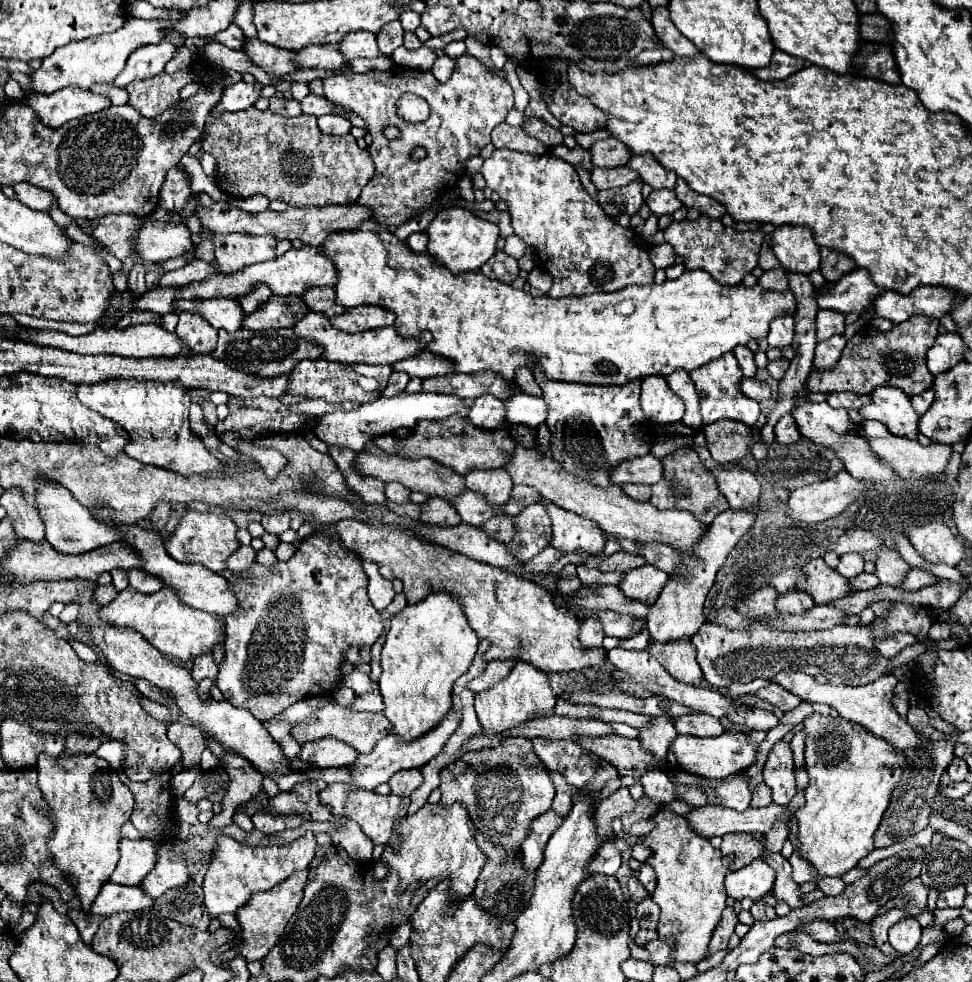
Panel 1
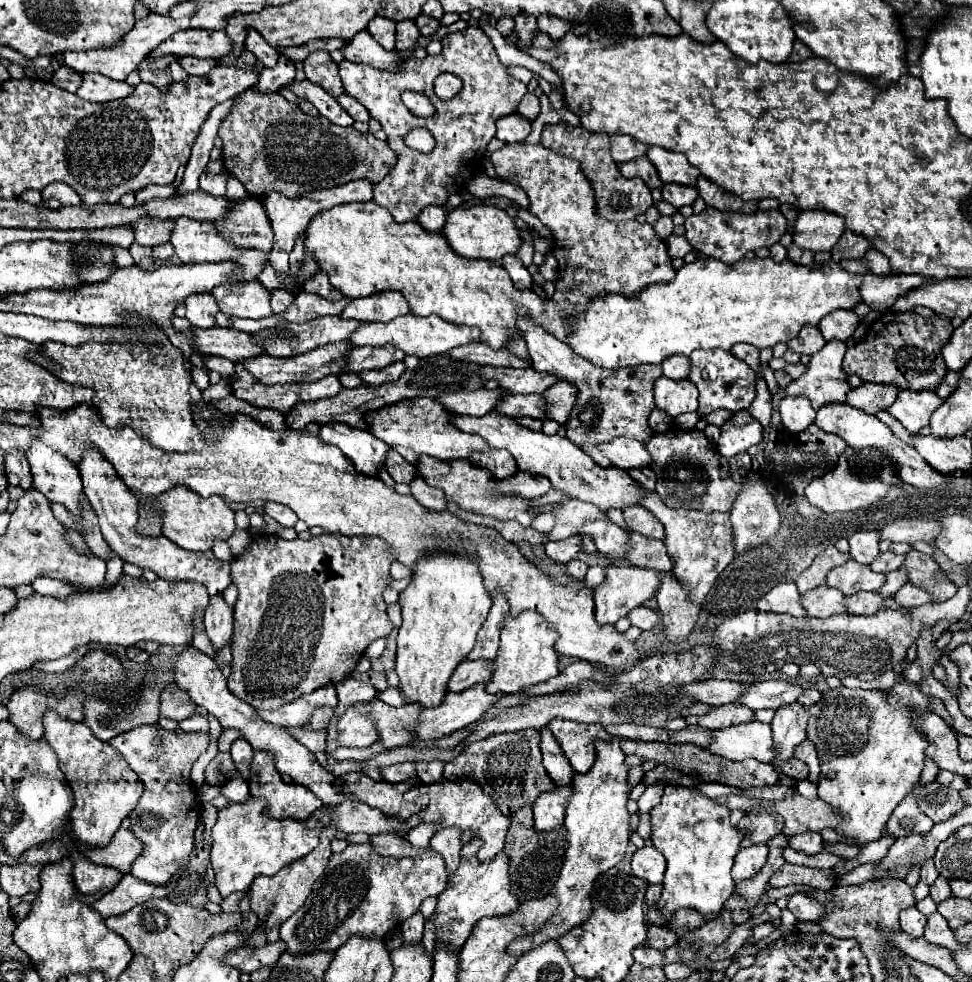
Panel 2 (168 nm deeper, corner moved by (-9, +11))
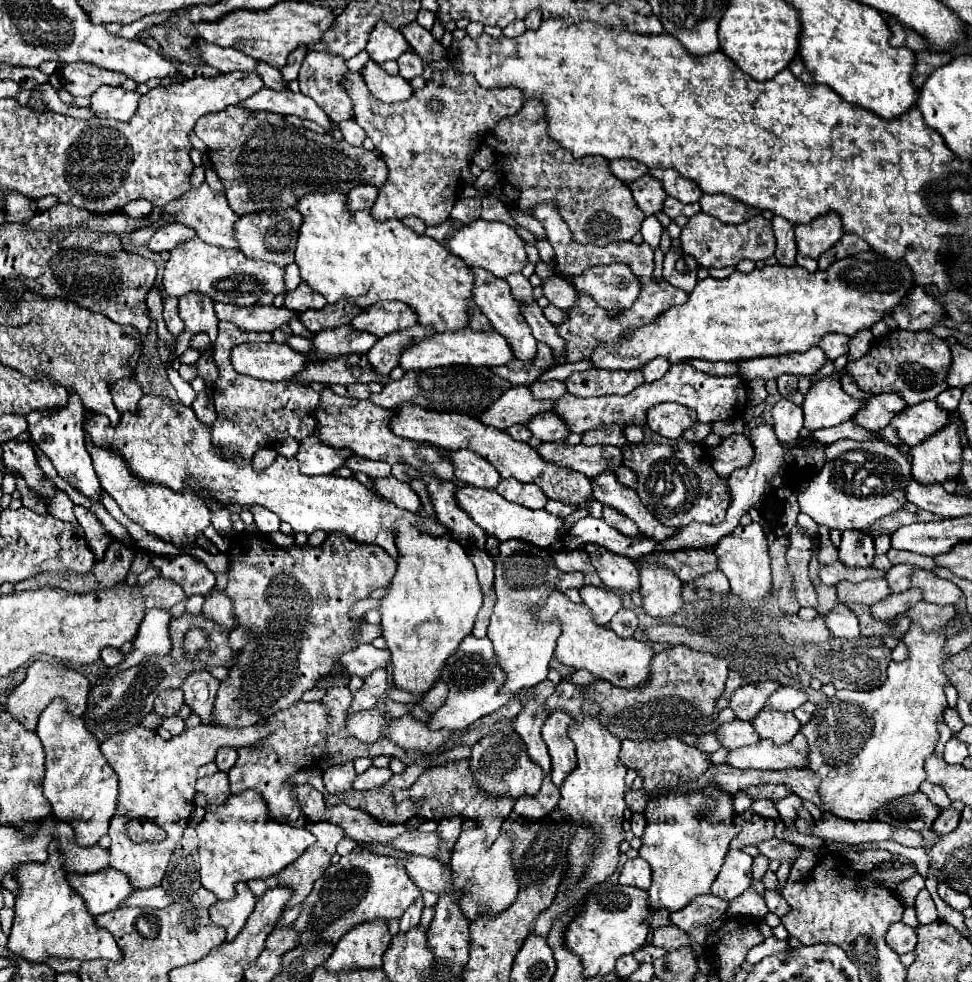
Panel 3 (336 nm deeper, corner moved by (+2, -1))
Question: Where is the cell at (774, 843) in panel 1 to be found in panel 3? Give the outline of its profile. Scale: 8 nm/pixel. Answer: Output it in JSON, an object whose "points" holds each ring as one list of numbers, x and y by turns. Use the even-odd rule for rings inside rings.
{"points":[[700,895,692,899,692,903,688,903,684,909,670,913,670,921,690,935,694,947,704,947,706,937,710,933,708,925,720,919,726,909,728,901,714,895]]}

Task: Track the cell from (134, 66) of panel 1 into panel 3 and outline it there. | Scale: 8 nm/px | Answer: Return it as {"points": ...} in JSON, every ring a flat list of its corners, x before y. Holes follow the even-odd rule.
{"points":[[200,43,200,53,206,65,216,67,222,73,230,71,254,71,256,69,256,59,244,55,242,51,236,49,224,49,224,47,212,47,210,43]]}

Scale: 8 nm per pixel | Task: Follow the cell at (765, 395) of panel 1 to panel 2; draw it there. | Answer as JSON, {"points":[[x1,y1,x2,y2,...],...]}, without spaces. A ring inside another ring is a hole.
{"points":[[827,341,825,347,811,357,807,371,785,387,785,395,807,397,813,409,819,409,823,403,845,403,845,395,851,389,841,369,845,349,845,341]]}

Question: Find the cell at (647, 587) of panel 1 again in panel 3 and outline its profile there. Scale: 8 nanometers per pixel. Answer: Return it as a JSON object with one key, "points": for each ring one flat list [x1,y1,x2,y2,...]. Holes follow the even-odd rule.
{"points":[[586,585,580,589,580,597,592,609,598,625,606,625,612,619,612,615,618,609,622,609,622,599,614,591,608,591,602,587]]}

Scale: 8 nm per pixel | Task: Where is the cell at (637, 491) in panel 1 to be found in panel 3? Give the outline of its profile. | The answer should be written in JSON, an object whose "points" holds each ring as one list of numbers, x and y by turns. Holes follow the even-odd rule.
{"points":[[618,467,616,469,616,477,618,477,618,481,622,483,622,485,626,485,626,487,636,487,636,473,632,471,632,469,628,469,628,467]]}

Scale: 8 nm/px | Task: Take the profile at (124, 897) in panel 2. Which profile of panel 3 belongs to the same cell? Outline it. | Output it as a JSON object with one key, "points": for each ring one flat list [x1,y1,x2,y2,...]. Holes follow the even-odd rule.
{"points":[[150,887,150,889,136,889,124,907,168,907,172,905,174,899,162,889,162,887]]}

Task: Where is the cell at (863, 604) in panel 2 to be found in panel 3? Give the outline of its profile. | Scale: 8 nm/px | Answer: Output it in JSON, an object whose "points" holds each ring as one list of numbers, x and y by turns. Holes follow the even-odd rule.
{"points":[[908,589,904,593,892,593,892,595,888,595,888,599,872,605,872,617,880,619,880,621,890,619,894,615,906,613,918,601,922,601,922,591,920,589]]}

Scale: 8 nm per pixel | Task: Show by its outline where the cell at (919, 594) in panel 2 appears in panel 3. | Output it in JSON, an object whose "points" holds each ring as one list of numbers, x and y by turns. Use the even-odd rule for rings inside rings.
{"points":[[920,601,916,607,912,607,912,611,908,611,908,617,912,621,918,621,926,631,932,631,932,629,948,625,948,621,954,615,956,615,956,609,952,605,936,607,936,605,930,605,926,601]]}

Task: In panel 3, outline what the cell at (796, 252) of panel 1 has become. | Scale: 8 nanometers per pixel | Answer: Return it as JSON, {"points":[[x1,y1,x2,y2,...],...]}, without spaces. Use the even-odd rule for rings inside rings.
{"points":[[828,211,826,215,816,217,814,223,796,225,794,231,796,231,798,251,812,259,818,259,820,253,828,251,844,235,842,219,836,211]]}

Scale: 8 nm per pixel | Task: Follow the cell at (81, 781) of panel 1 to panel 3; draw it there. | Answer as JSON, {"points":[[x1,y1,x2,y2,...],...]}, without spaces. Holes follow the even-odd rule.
{"points":[[60,697,42,711,36,733,46,753,44,797,50,801,54,815,58,819,66,819,74,827,76,841,80,845,96,845,98,839,108,833,108,823,114,815,118,797,118,779,102,755,100,743,84,727,84,719,68,713,66,703]]}

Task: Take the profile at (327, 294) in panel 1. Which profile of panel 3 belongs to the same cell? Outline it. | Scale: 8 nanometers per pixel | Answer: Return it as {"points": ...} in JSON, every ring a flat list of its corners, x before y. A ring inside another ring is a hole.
{"points":[[304,281,294,291,288,291,284,297,284,307,298,313,304,313,308,309,322,309,324,305,326,305,326,299,320,293,312,291]]}

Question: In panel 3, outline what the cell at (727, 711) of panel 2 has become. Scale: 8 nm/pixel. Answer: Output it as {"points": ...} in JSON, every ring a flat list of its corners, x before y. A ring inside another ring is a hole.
{"points":[[734,719,734,721,722,723,718,727,718,739,720,739,722,747,726,747,726,749,740,749,744,745,758,743,760,735,756,735,756,731,754,731,750,721]]}

